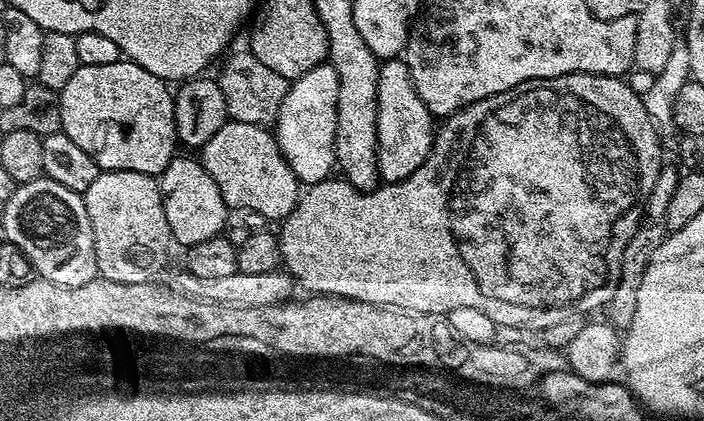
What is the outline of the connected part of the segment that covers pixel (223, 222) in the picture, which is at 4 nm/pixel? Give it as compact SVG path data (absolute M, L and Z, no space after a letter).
M183 154L173 156L166 170L158 177L162 194L162 210L166 210L166 222L170 222L170 234L177 245L184 244L185 249L193 248L206 238L214 238L225 231L229 223L230 209L222 198L222 190L214 183L214 178L206 174L199 159Z

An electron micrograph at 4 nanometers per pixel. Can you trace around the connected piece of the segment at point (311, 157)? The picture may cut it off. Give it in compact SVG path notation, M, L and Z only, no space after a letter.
M327 62L314 66L310 74L291 81L286 98L276 115L274 135L290 170L300 179L301 185L317 184L329 179L336 168L334 134L338 110L338 73Z

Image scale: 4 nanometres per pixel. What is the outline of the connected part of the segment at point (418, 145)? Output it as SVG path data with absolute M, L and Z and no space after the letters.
M403 59L385 60L381 63L378 74L378 170L380 179L385 184L397 184L410 178L432 149L434 135L434 117L432 111L418 98L410 70Z

